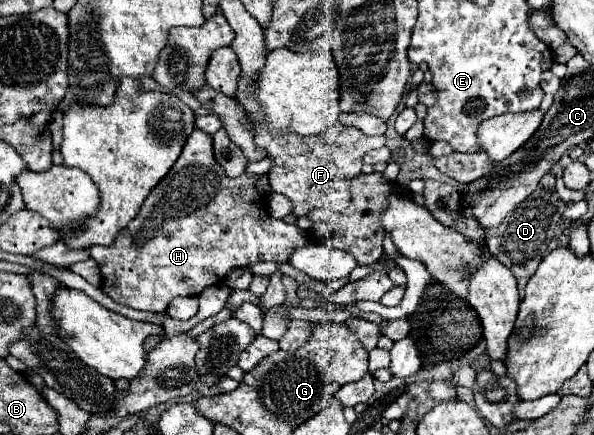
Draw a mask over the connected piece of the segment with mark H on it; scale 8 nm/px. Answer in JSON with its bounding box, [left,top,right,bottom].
[89,128,311,312]

